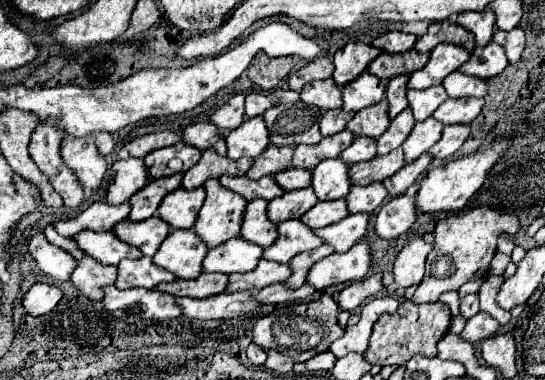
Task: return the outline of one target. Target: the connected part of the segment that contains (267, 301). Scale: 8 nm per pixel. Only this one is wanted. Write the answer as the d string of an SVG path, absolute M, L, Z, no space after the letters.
M277 283L277 285L263 287L261 291L257 291L253 295L253 299L259 301L261 305L279 305L279 303L293 303L293 301L307 299L313 293L315 293L315 289L311 289L307 283L303 287L299 287L299 289L287 289L285 285Z

